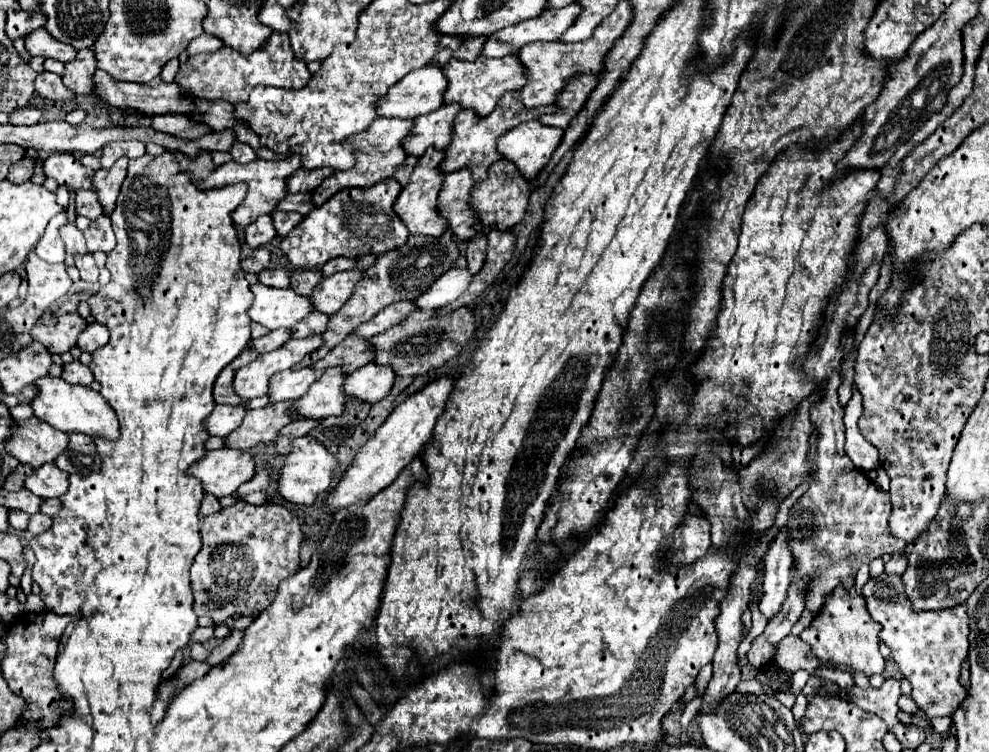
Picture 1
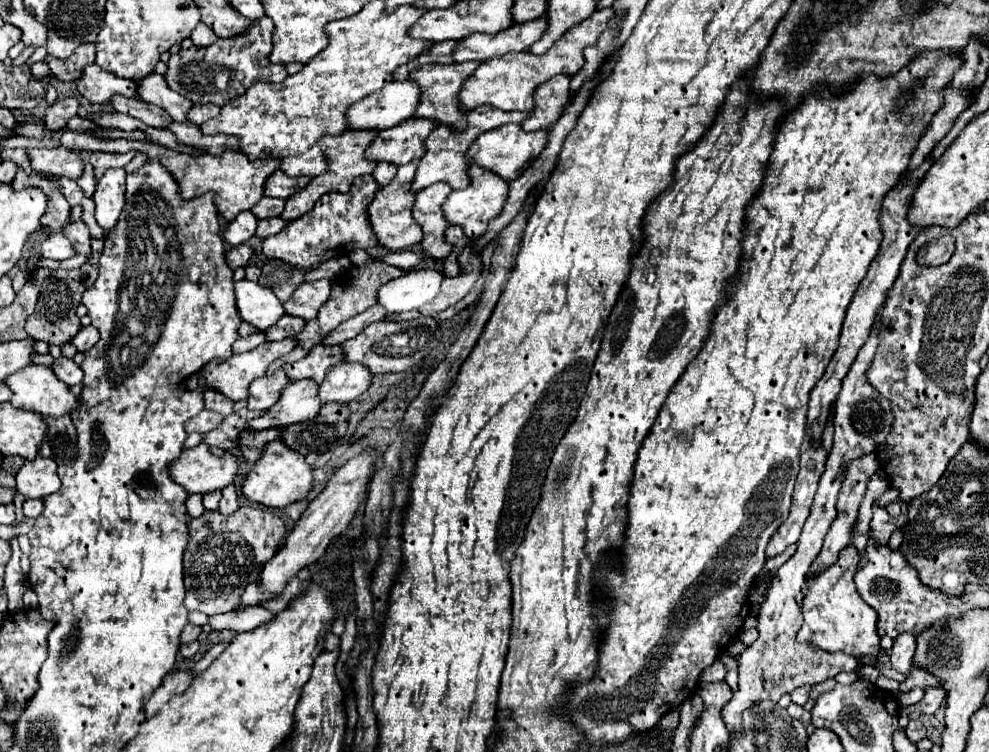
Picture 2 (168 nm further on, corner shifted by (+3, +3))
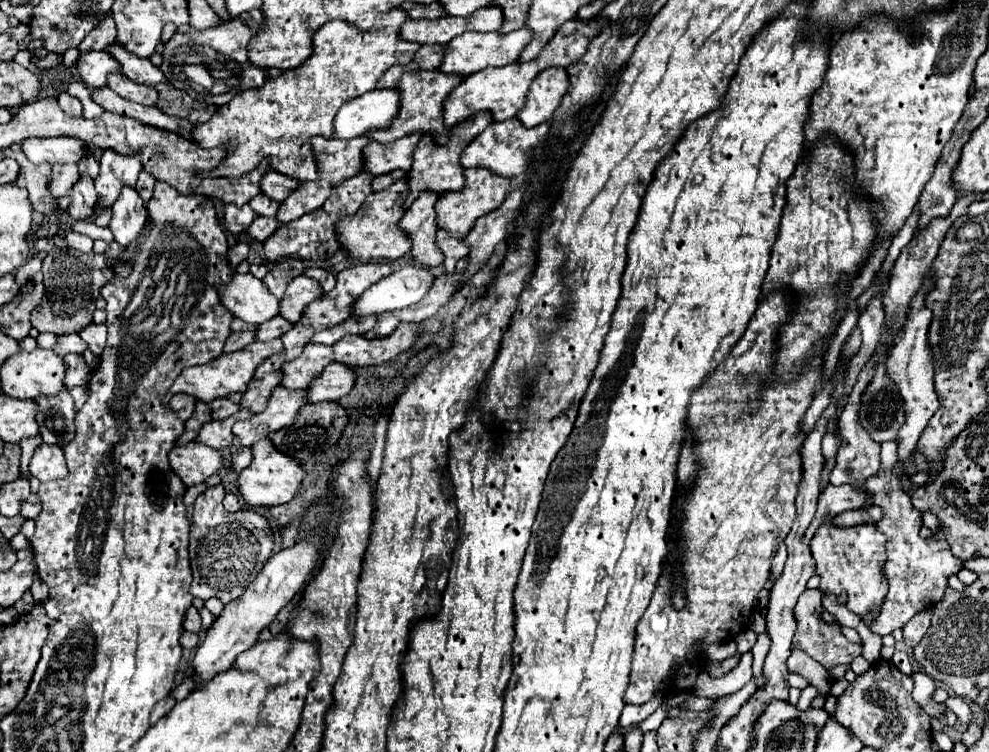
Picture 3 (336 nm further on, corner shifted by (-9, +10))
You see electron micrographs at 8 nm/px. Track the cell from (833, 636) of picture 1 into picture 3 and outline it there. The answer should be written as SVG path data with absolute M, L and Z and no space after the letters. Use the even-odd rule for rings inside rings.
M827 517L821 527L817 529L815 537L811 539L811 553L817 561L817 575L821 577L819 591L823 595L847 595L845 607L853 613L857 613L861 619L865 615L879 615L881 603L885 599L887 583L883 575L883 563L885 563L885 535L875 529L873 523L855 525L849 529L833 527L831 517Z

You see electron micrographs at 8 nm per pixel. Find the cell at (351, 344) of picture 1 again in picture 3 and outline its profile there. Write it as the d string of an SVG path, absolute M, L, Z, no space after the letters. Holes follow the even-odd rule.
M309 343L309 347L305 347L305 351L297 359L285 363L285 379L281 379L281 385L289 389L307 389L331 361L333 349L329 345Z

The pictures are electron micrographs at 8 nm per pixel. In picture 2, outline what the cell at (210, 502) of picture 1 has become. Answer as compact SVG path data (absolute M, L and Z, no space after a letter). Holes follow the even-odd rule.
M189 494L189 496L187 496L185 506L187 506L187 514L189 514L191 518L199 518L199 516L203 514L205 506L203 506L203 500L201 500L201 498L203 498L201 494Z

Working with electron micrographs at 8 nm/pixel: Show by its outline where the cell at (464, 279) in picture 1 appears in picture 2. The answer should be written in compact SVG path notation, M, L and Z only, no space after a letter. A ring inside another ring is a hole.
M429 268L409 270L403 276L383 284L377 292L377 298L379 304L387 310L387 314L415 310L439 294L443 280L445 276L437 270Z

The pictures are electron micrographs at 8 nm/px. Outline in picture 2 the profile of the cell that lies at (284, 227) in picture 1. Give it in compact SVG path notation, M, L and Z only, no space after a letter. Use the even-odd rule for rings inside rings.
M267 218L267 220L259 220L259 226L257 226L257 238L267 238L267 236L273 236L277 234L287 222L281 220L281 218Z

